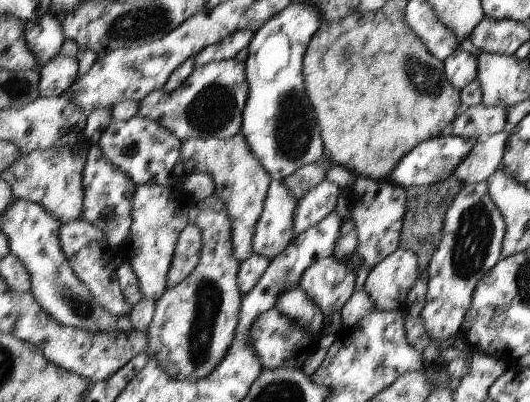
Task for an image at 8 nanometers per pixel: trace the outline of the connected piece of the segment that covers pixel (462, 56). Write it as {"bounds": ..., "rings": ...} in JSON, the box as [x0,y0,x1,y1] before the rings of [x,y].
{"bounds":[444,47,479,90],"rings":[[[459,47],[456,51],[444,62],[445,76],[448,77],[449,83],[457,89],[463,90],[471,81],[474,81],[479,74],[478,57],[463,51]]]}

